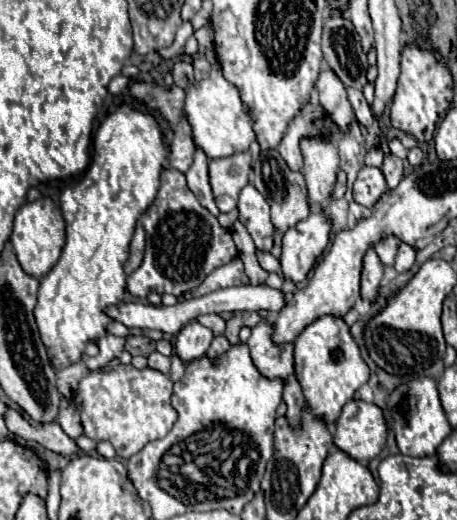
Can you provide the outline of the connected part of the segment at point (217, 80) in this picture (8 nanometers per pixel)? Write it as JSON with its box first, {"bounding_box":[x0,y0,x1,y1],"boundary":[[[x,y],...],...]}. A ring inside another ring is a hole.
{"bounding_box":[183,64,255,162],"boundary":[[[219,64],[211,66],[211,74],[207,80],[195,82],[187,90],[183,114],[191,126],[191,136],[193,136],[195,146],[205,152],[209,162],[217,160],[217,158],[227,158],[237,152],[245,152],[249,148],[251,140],[255,138],[253,122],[241,104],[239,92],[235,90],[235,86],[231,86],[223,78]]]}

